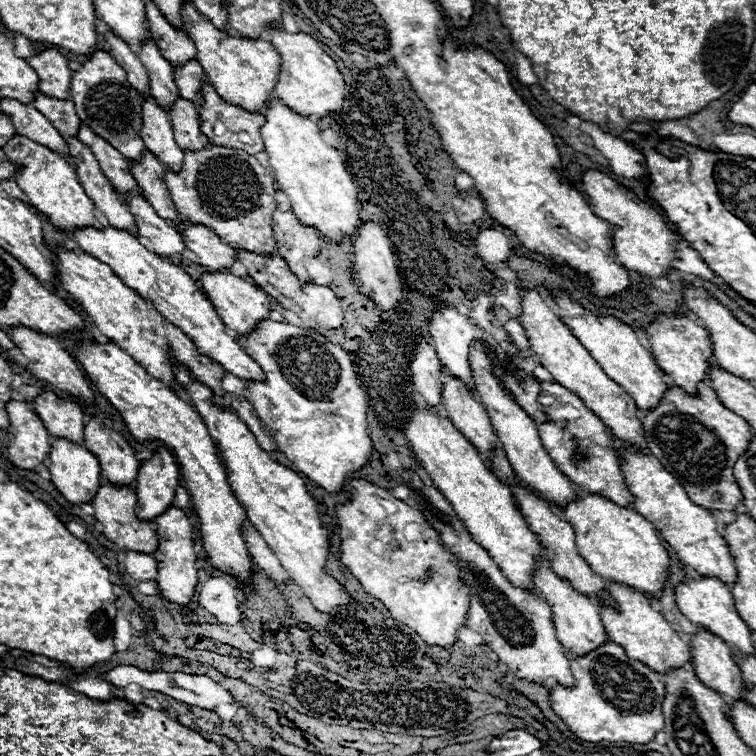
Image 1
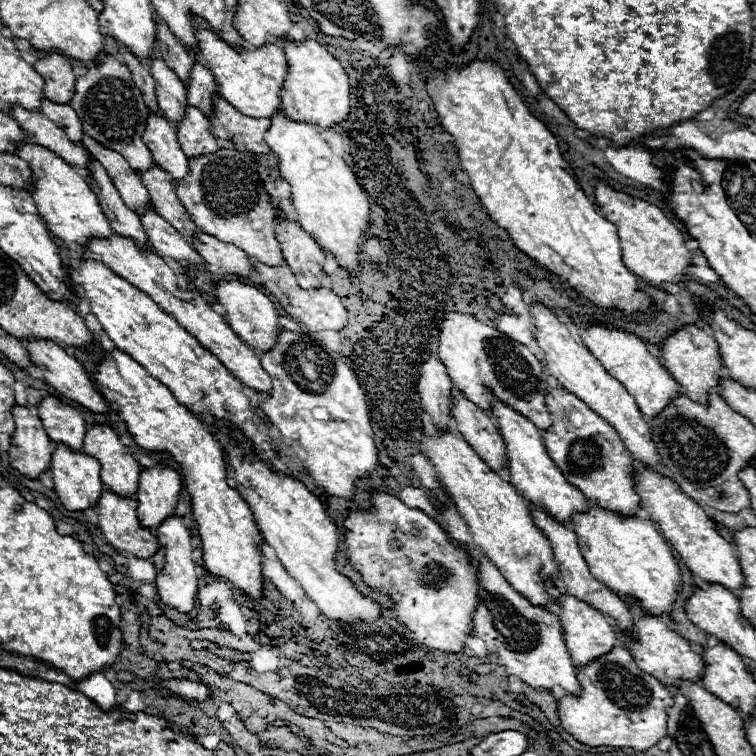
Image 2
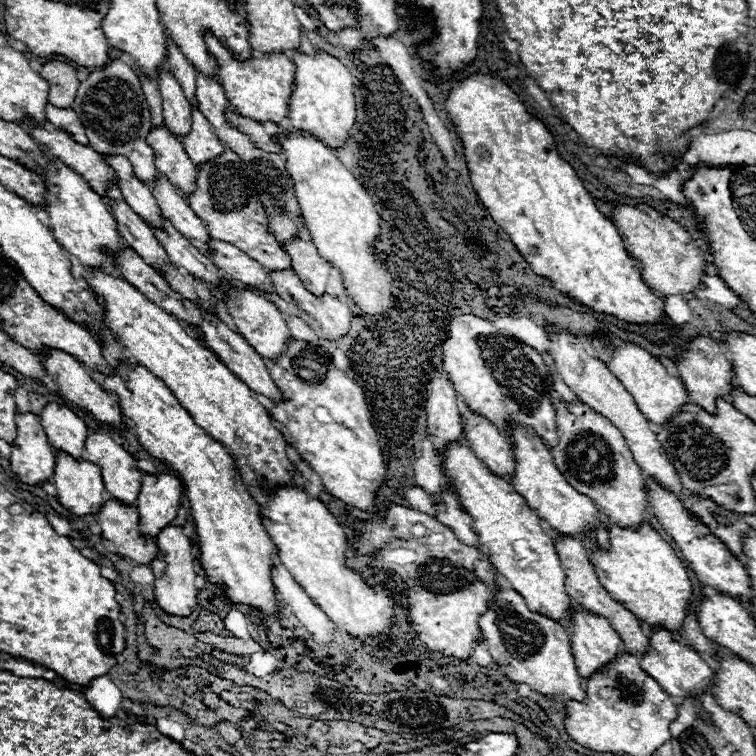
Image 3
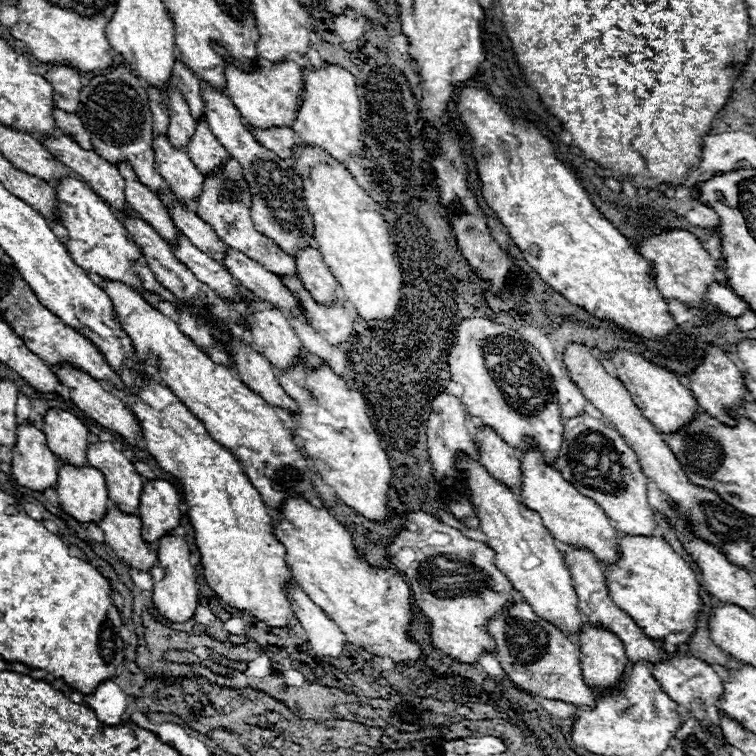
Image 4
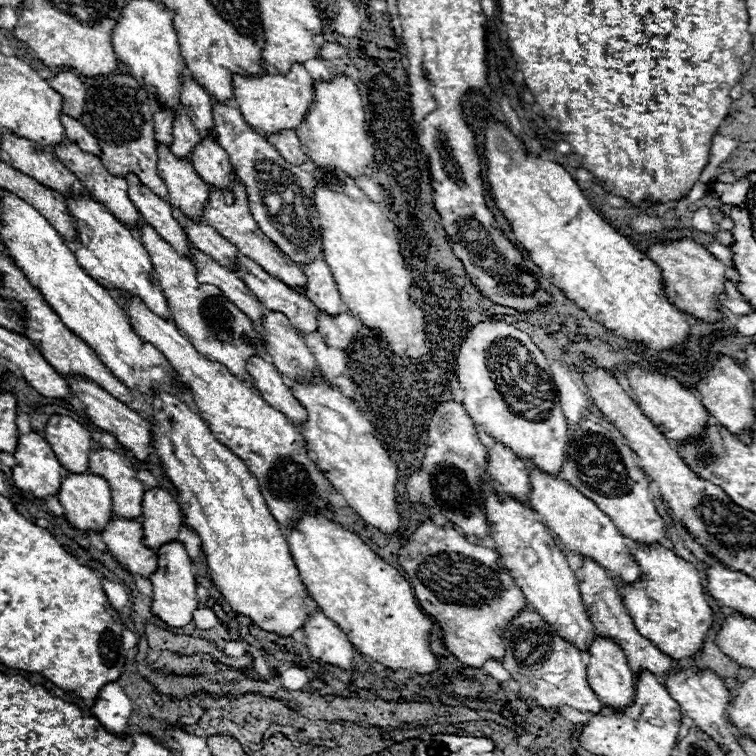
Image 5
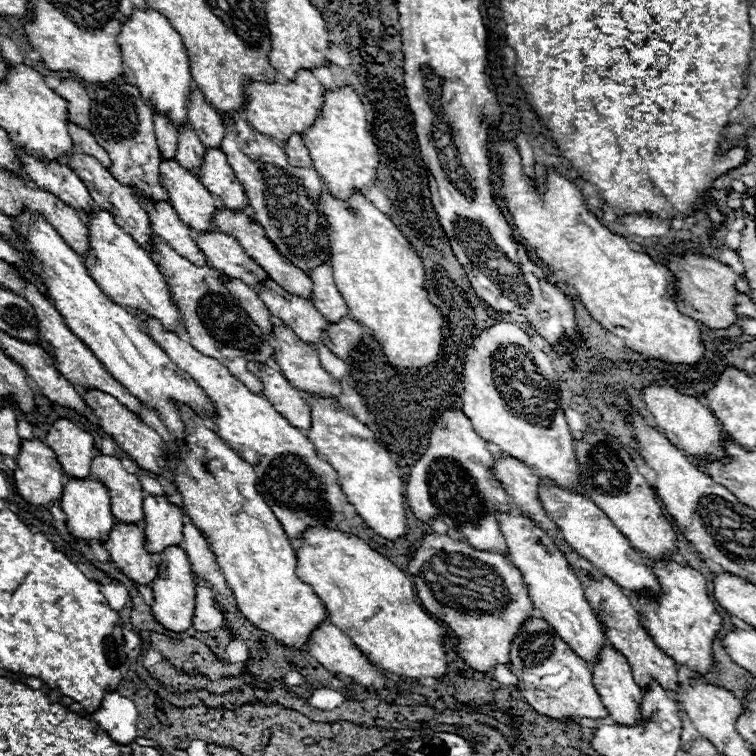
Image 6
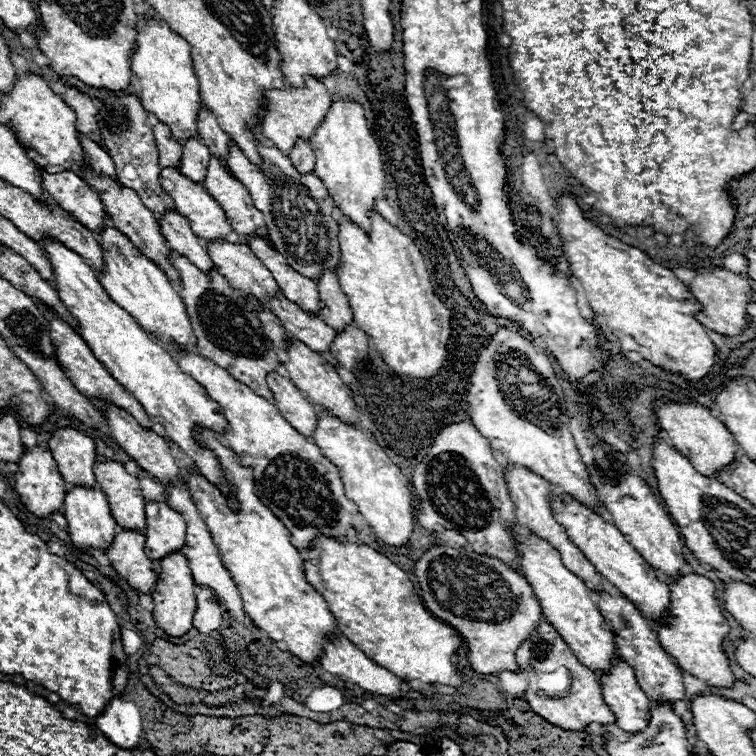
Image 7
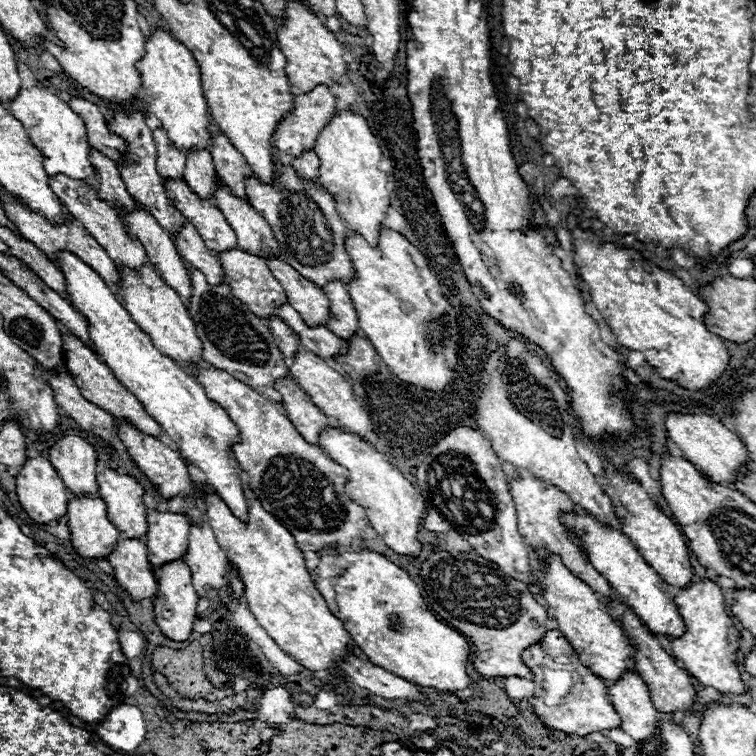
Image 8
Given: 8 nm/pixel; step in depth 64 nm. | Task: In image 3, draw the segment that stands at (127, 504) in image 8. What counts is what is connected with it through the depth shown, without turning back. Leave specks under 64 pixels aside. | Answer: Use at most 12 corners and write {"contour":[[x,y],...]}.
{"contour":[[108,432],[86,438],[112,498],[136,502],[142,472]]}

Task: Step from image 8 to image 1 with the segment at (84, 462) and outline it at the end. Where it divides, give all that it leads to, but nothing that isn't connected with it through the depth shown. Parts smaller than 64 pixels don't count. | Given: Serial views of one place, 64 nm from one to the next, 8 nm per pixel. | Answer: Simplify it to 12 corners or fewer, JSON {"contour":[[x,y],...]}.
{"contour":[[54,392],[34,398],[52,436],[82,444],[84,414],[78,402]]}

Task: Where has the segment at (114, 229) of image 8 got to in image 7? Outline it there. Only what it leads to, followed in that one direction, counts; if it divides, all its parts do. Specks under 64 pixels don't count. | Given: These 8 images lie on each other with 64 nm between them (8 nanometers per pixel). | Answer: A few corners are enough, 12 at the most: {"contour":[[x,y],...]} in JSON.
{"contour":[[40,170],[42,188],[86,228],[110,214],[74,172]]}

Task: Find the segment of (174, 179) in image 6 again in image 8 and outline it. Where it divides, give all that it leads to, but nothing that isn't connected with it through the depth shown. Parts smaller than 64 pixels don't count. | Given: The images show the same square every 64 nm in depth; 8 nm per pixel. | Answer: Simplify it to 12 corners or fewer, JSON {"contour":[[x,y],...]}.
{"contour":[[166,178],[172,204],[204,244],[220,252],[236,234],[218,206],[184,180]]}

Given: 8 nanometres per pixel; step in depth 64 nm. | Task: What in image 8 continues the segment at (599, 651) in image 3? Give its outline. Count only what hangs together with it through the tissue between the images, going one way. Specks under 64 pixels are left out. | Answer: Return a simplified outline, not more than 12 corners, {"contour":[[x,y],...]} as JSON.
{"contour":[[626,670],[606,682],[620,728],[648,740],[662,714],[642,678]]}

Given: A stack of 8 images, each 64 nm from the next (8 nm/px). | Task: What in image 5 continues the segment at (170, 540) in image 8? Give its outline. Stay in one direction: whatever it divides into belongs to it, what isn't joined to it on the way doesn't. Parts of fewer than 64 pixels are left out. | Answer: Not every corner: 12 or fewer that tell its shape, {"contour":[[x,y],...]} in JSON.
{"contour":[[166,488],[142,496],[148,548],[176,540],[182,512]]}

